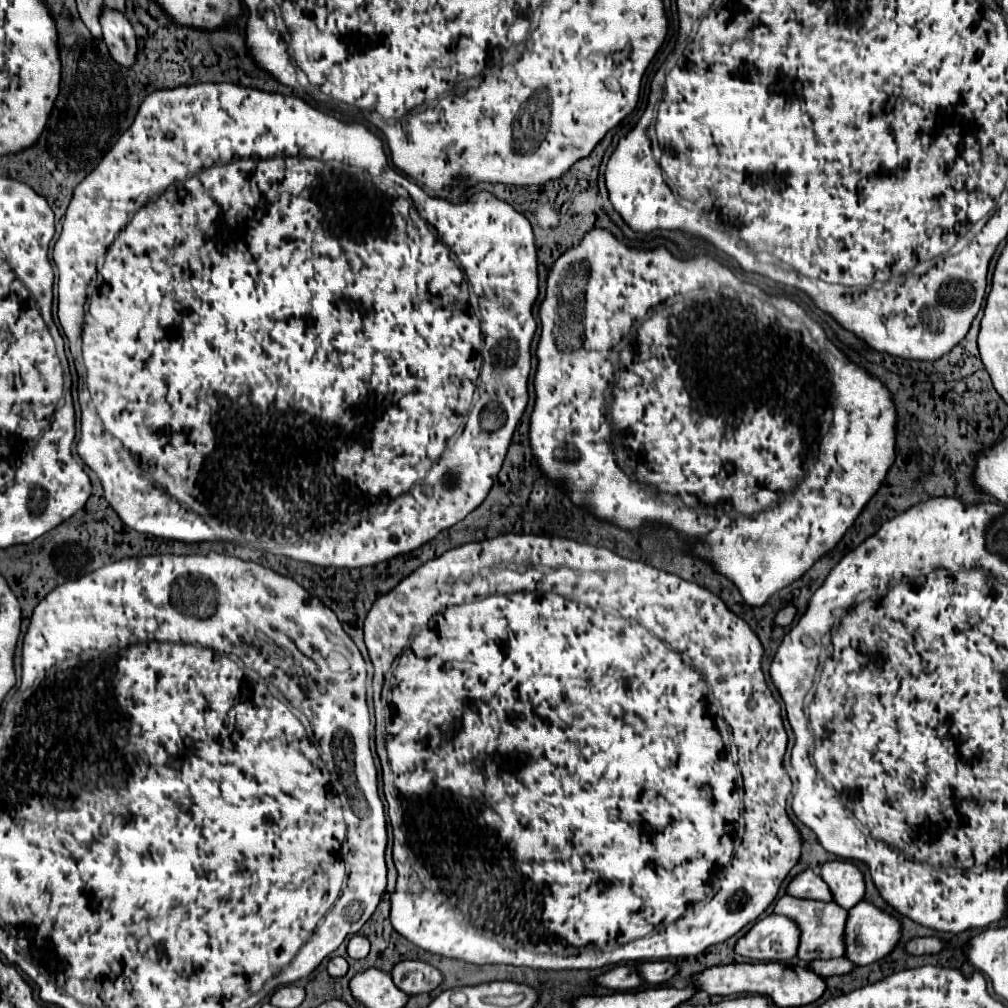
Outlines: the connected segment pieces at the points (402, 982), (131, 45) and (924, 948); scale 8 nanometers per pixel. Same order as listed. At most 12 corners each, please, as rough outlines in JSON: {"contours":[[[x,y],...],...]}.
{"contours":[[[419,960],[397,962],[391,978],[405,994],[435,990],[443,976]],[[103,4],[99,22],[111,56],[131,66],[137,42],[121,10]],[[935,936],[913,938],[905,950],[913,956],[937,954],[943,948]]]}

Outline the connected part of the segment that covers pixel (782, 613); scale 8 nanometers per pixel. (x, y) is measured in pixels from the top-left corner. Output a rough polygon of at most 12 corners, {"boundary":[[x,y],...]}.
{"boundary":[[795,606],[777,612],[775,624],[789,626],[795,618]]}

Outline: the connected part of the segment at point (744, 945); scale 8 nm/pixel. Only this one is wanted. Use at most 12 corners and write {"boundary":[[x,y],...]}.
{"boundary":[[769,914],[735,944],[759,962],[795,958],[799,928]]}

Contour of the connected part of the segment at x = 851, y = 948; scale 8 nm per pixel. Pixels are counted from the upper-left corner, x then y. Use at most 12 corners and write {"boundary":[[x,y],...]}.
{"boundary":[[861,900],[849,910],[845,956],[867,966],[893,950],[899,922]]}

